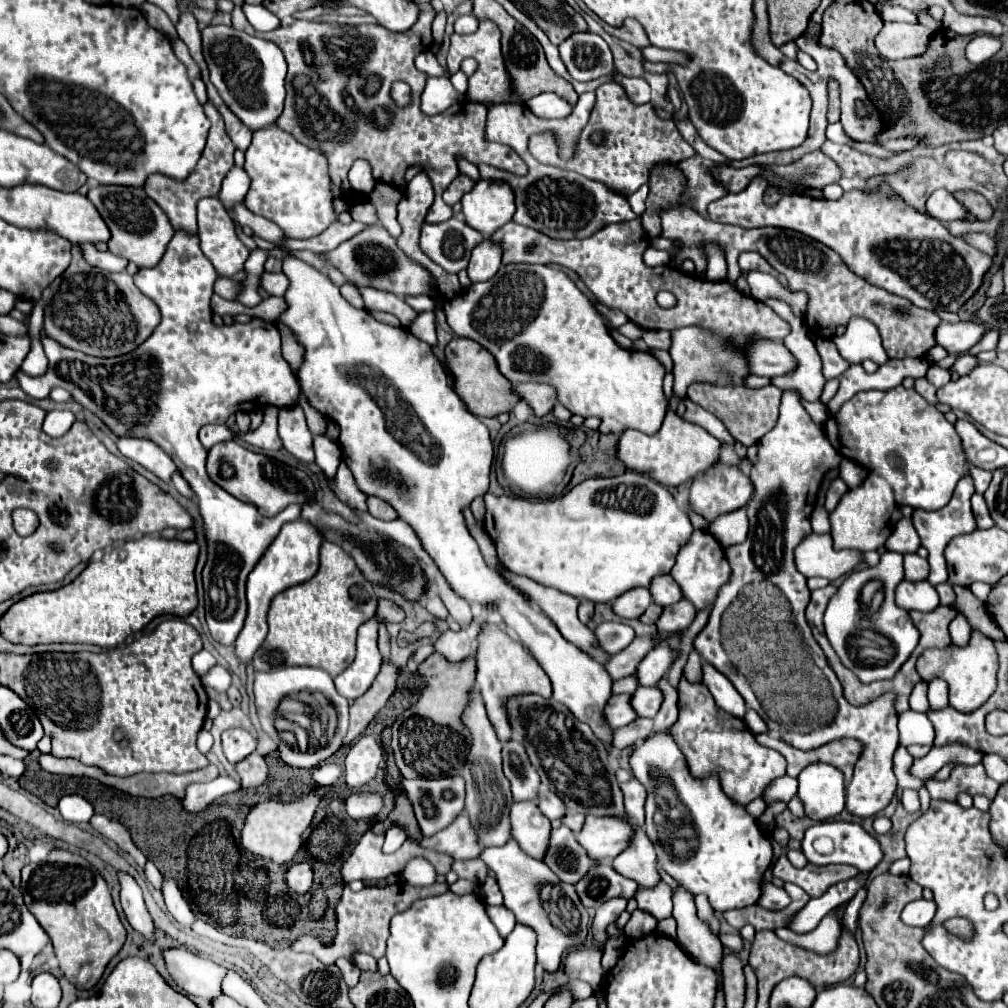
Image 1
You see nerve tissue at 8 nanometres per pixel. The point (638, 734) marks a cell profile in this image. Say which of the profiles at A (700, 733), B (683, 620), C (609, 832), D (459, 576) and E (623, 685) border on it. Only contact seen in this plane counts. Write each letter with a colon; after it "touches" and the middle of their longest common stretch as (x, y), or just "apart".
A: apart
B: apart
C: apart
D: touches (610, 741)
E: apart

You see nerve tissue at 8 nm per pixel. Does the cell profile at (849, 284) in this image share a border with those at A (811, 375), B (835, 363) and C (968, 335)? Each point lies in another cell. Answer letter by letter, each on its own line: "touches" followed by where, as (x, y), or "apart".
A: touches (807, 328)
B: touches (823, 338)
C: touches (934, 331)

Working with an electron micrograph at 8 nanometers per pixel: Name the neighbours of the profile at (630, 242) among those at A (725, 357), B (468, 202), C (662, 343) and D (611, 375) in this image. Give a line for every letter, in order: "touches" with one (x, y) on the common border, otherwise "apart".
A: touches (705, 329)
B: touches (499, 228)
C: touches (659, 329)
D: touches (534, 263)

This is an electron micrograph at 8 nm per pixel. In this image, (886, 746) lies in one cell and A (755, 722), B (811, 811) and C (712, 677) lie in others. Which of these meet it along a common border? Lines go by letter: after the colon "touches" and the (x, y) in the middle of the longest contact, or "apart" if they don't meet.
A: touches (757, 715)
B: touches (845, 796)
C: touches (729, 681)

